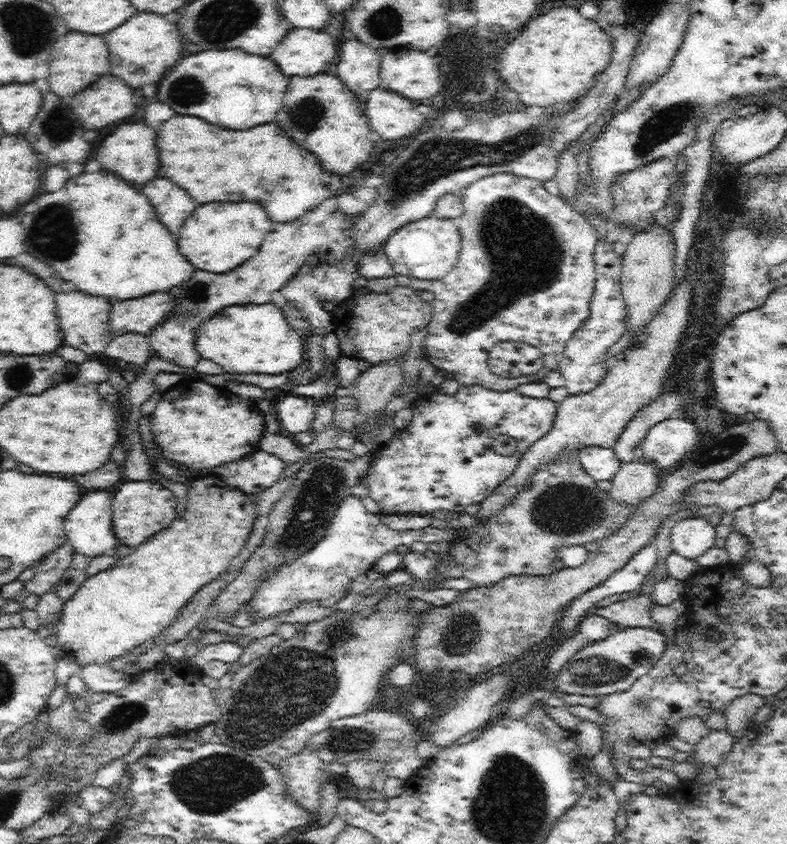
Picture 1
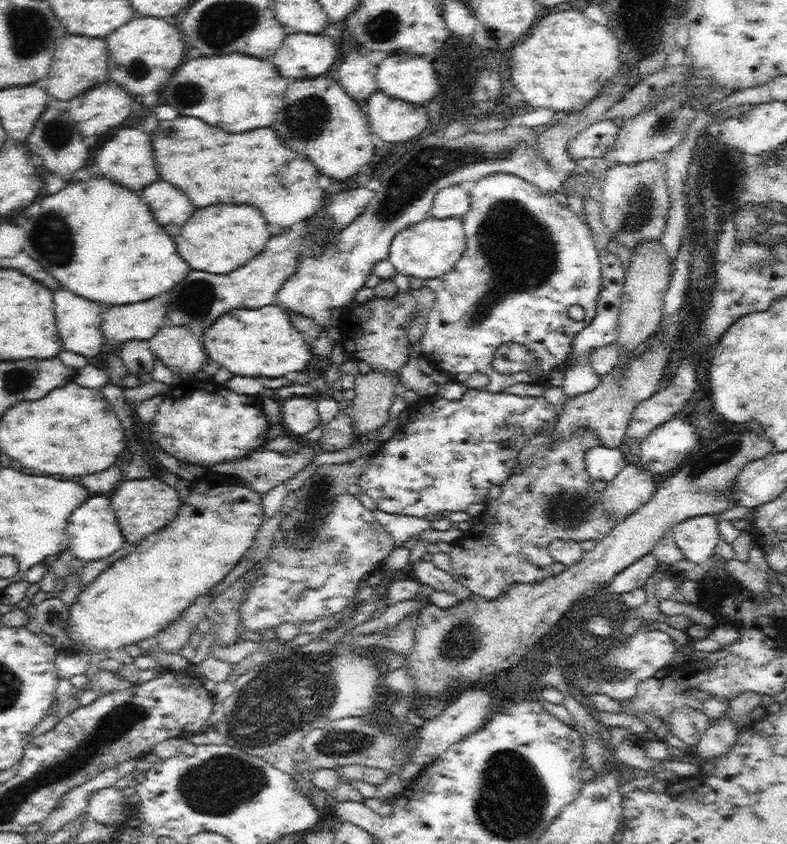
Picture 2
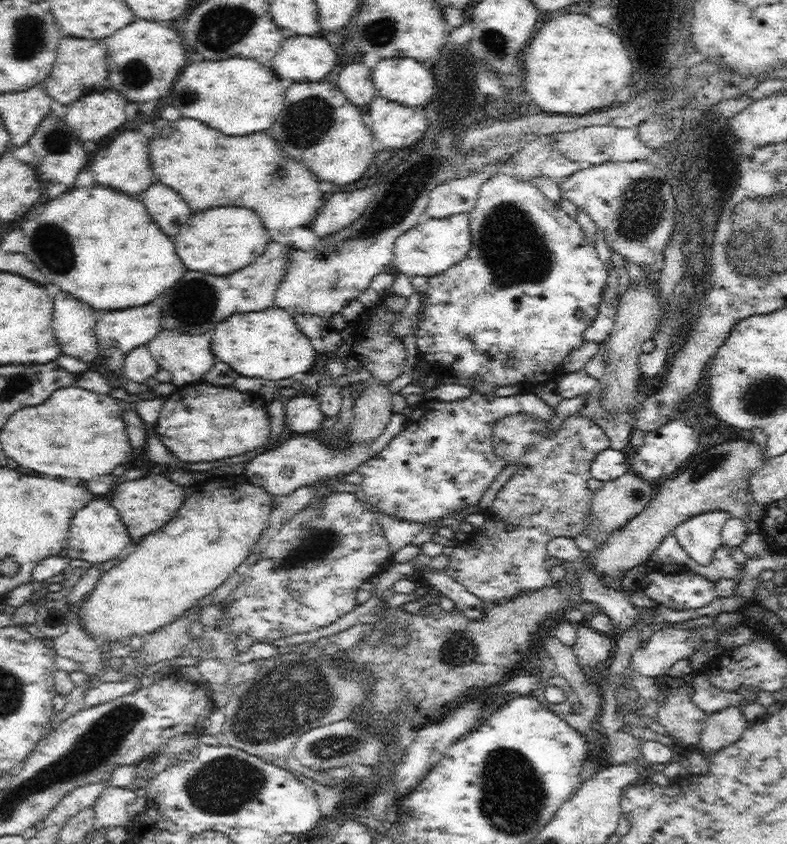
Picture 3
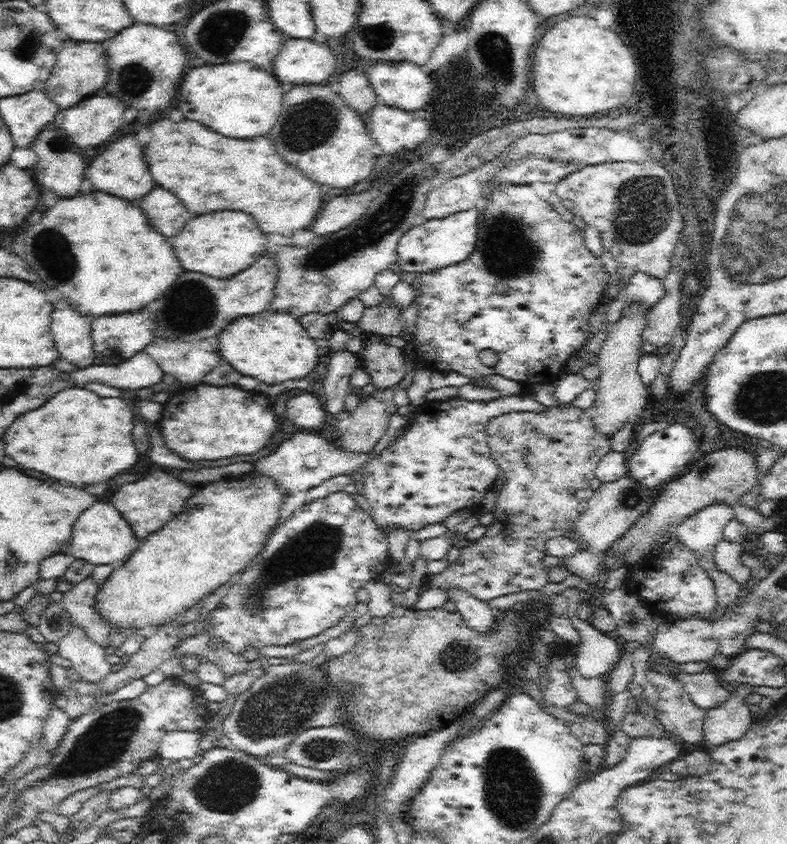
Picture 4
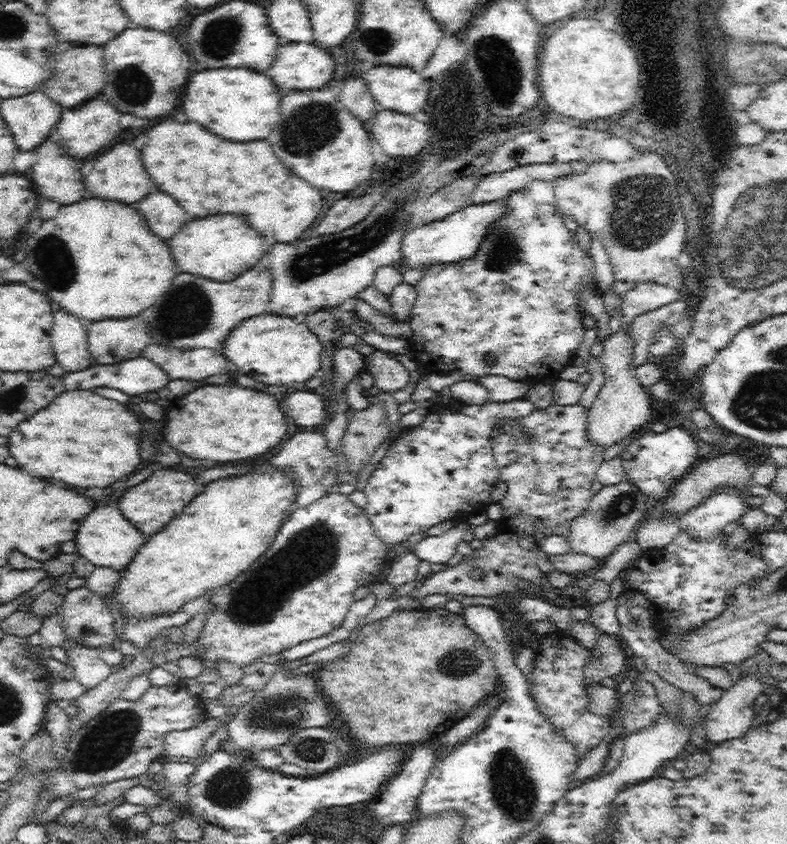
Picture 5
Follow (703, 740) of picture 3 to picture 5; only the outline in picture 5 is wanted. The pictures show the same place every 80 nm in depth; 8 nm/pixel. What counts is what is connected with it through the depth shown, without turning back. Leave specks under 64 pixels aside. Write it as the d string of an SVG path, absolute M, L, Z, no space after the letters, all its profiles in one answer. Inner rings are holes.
M752 677L740 679L722 695L722 698L708 706L705 712L705 738L712 742L740 738L751 727L755 712L752 709L754 700L763 692L764 685Z

